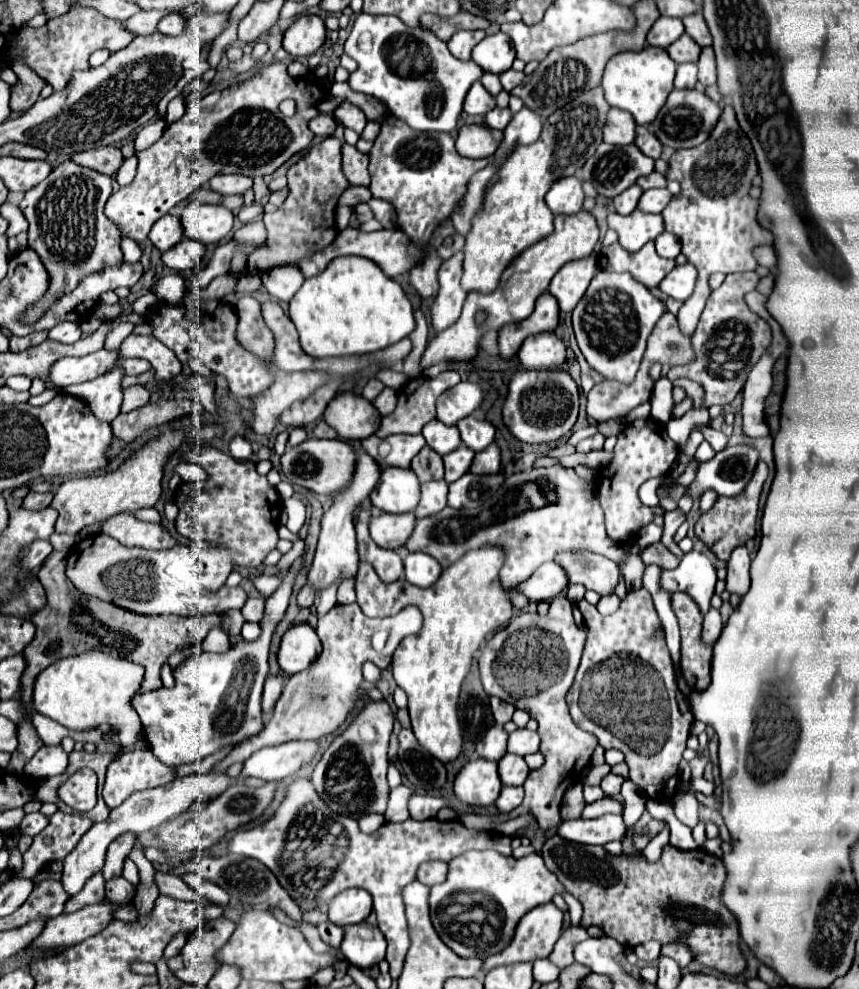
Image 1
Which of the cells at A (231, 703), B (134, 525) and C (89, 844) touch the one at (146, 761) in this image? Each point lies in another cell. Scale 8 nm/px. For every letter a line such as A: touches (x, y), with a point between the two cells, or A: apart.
A: touches (161, 760)
B: apart
C: touches (143, 790)

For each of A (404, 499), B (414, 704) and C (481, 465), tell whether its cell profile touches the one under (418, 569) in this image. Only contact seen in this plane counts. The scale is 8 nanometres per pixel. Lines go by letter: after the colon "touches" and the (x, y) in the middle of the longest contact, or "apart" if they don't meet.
A: apart
B: touches (420, 586)
C: apart

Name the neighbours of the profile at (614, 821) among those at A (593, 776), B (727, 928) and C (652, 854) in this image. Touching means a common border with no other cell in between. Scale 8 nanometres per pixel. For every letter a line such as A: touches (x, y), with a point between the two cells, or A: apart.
A: apart
B: touches (578, 842)
C: apart

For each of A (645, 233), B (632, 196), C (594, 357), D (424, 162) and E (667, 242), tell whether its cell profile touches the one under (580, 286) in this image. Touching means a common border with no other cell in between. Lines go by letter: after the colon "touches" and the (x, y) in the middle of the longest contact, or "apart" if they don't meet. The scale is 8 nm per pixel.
A: apart
B: apart
C: touches (585, 290)
D: apart
E: apart

